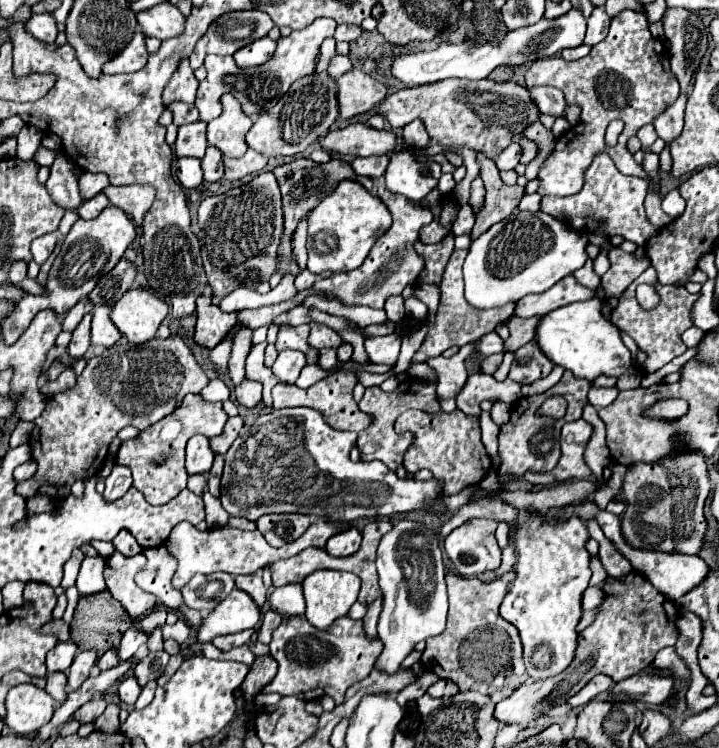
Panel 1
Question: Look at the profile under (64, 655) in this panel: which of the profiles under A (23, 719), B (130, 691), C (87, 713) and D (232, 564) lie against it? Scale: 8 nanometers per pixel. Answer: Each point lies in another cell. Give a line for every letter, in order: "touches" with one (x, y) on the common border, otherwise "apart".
A: apart
B: apart
C: apart
D: apart

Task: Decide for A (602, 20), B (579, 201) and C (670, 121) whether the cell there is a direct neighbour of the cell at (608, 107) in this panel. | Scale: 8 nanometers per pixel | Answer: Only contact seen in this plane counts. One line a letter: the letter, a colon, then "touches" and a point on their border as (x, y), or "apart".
A: touches (605, 36)
B: touches (588, 167)
C: touches (665, 108)

